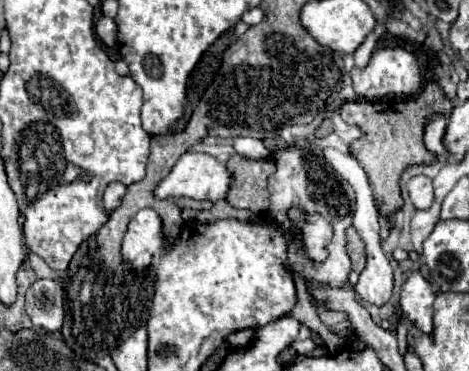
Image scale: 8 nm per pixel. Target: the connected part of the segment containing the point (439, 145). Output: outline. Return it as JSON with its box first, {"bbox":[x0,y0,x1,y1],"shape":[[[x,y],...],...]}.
{"bbox":[423,116,449,156],"shape":[[[433,116],[433,120],[429,122],[429,126],[425,130],[425,138],[423,138],[425,146],[427,146],[427,150],[435,152],[437,156],[443,156],[443,154],[449,156],[445,146],[443,146],[443,134],[445,134],[445,130],[447,130],[447,122],[443,122],[441,116]]]}

